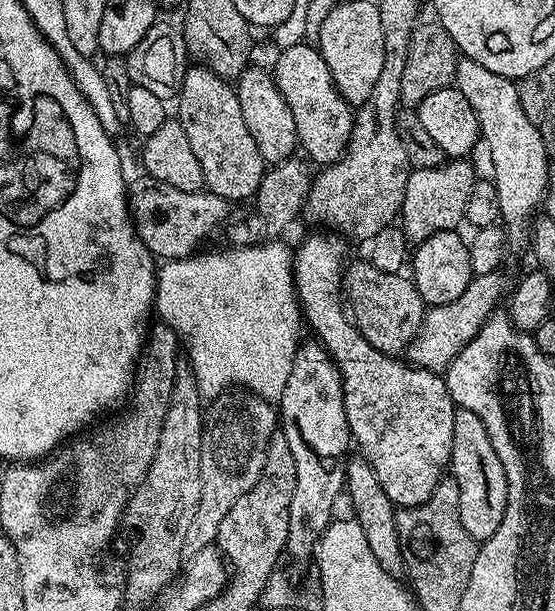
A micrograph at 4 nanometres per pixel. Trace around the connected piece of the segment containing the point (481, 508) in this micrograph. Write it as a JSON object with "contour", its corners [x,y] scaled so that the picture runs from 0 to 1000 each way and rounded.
{"contour":[[[820,669],[809,763],[813,781],[827,792],[827,851],[834,851],[834,864],[849,871],[859,889],[876,887],[892,877],[892,864],[906,858],[906,838],[914,831],[914,779],[906,759],[899,759],[899,746],[892,746],[892,733],[885,733],[885,714],[877,714],[877,700],[870,700],[870,687],[863,687],[856,674]]]}

